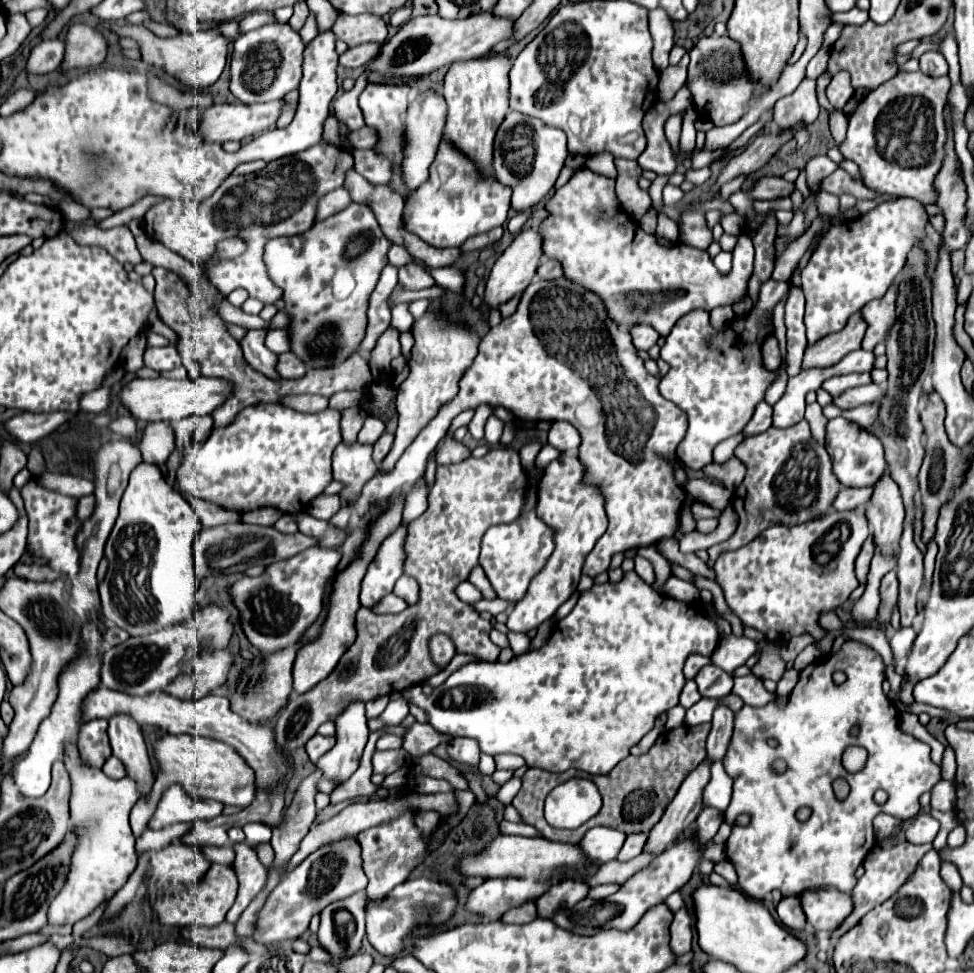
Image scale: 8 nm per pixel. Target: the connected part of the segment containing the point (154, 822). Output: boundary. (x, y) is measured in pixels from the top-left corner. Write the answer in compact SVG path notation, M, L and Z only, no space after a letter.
M180 784L170 786L148 822L148 828L164 828L176 822L196 822L196 820L212 820L224 812L224 804L216 800L194 800L190 798Z

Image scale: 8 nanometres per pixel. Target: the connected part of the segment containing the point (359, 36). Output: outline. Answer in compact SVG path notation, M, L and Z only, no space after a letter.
M342 14L337 19L331 29L336 38L344 40L350 48L358 46L362 42L384 42L386 38L386 24L382 18L370 16L370 14L358 14L358 16L348 16Z

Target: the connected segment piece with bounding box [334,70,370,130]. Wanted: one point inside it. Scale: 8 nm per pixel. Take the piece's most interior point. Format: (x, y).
(346, 106)

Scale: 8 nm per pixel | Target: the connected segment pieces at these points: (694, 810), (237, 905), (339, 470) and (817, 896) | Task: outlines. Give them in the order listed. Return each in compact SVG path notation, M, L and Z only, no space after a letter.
M706 758L704 762L700 762L698 768L694 768L686 776L678 794L668 804L668 810L664 812L662 820L650 830L648 846L644 850L656 852L656 854L666 850L668 846L672 846L672 842L678 836L684 834L684 830L688 830L694 824L694 820L702 810L702 794L710 778L710 766L712 766L712 760Z
M244 842L242 844L232 844L232 848L236 852L234 866L236 866L240 888L238 888L238 896L236 896L234 906L226 914L226 922L236 924L238 918L242 916L242 912L246 910L246 906L266 888L268 872L260 864L254 848L250 848L248 844L244 844Z
M340 442L334 450L334 480L340 480L346 484L346 488L340 492L342 502L354 502L368 478L378 472L378 466L372 460L372 444L360 444L360 442Z
M824 888L802 892L802 906L808 924L816 930L836 930L852 914L854 902L850 894Z

